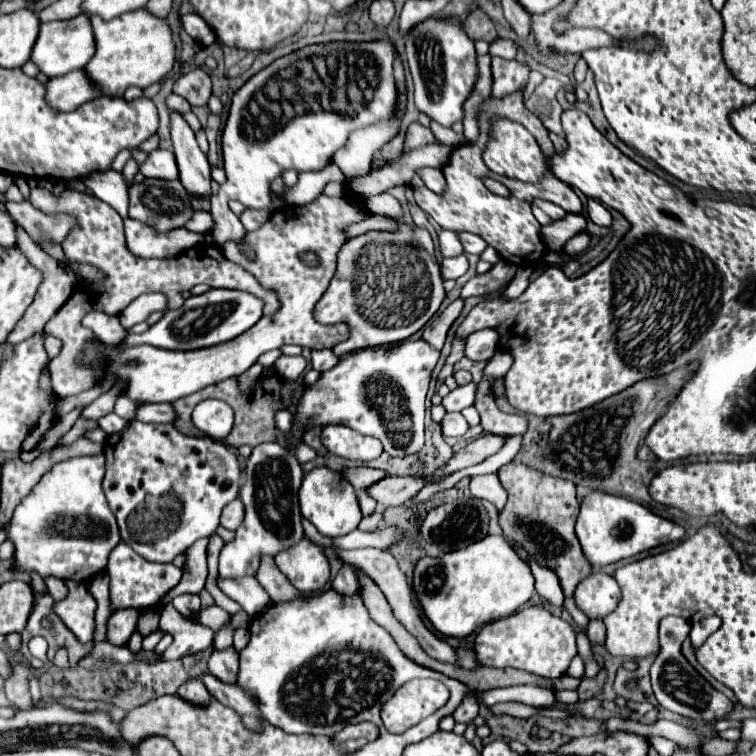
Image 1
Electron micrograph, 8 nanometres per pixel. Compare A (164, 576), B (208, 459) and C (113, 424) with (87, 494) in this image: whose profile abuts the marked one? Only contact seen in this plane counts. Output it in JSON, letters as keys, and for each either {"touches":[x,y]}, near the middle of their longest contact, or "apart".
{"A":{"touches":[109,553]},"B":{"touches":[107,499]},"C":"apart"}

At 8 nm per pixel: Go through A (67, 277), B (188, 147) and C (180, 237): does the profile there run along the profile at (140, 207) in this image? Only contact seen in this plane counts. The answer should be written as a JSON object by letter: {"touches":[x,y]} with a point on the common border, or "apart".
{"A":"apart","B":{"touches":[184,186]},"C":{"touches":[152,225]}}

